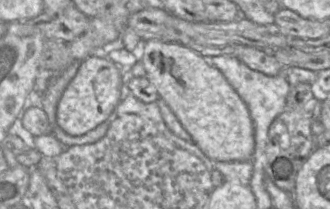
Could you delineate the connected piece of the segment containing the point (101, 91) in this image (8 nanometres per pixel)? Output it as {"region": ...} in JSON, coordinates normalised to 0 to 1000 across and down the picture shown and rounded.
{"region":[[[273,263],[242,316],[194,431],[173,502],[173,589],[206,646],[233,656],[261,641],[300,593],[342,560],[367,478],[373,364],[361,321],[327,273]]]}

